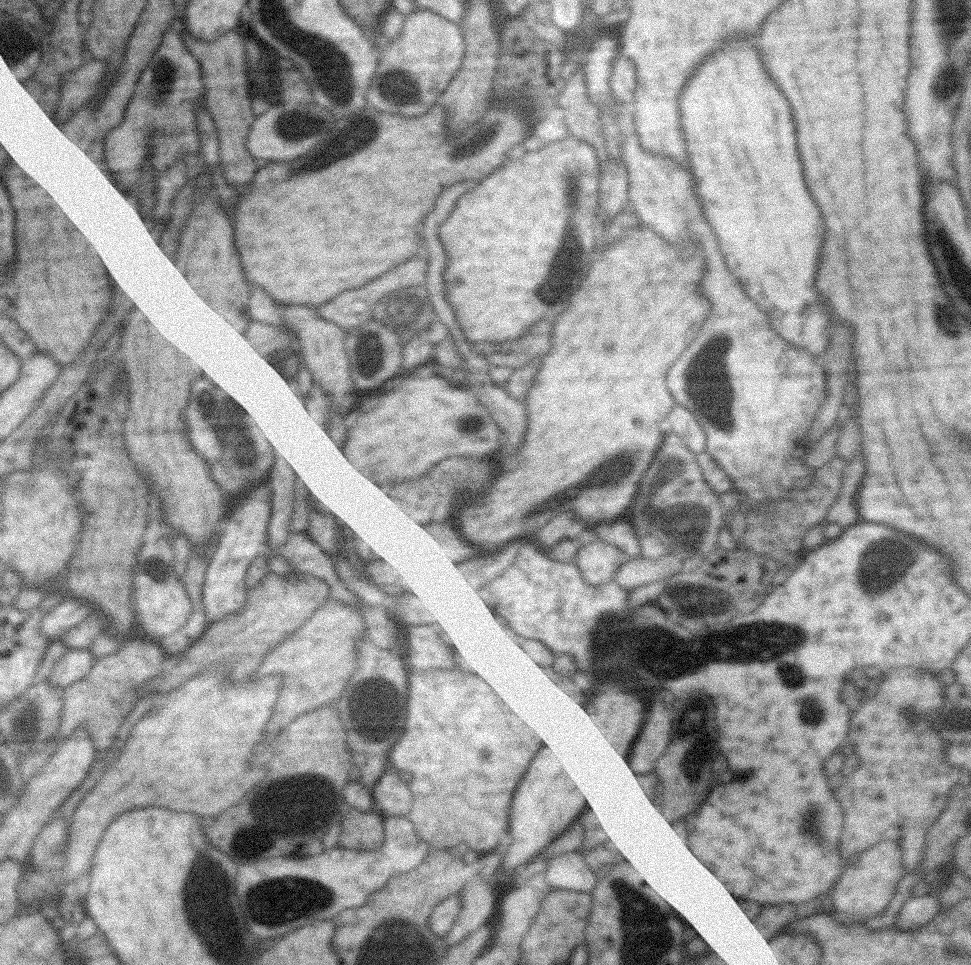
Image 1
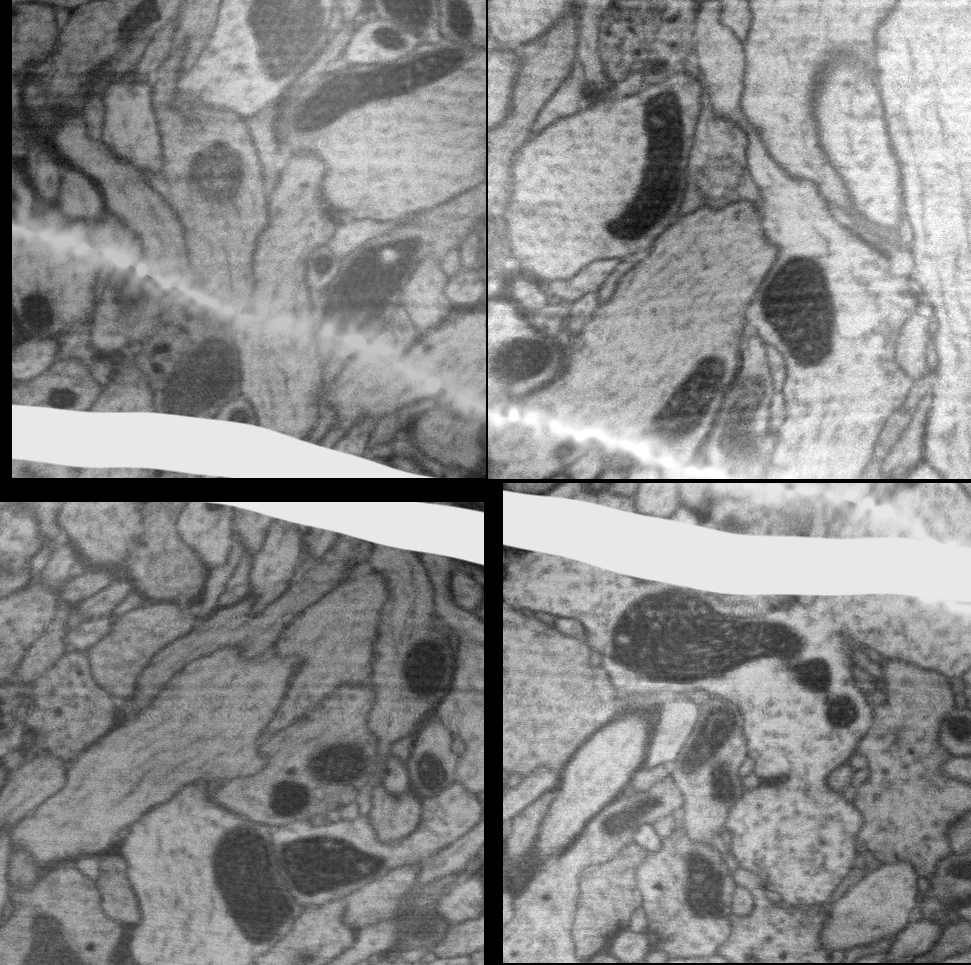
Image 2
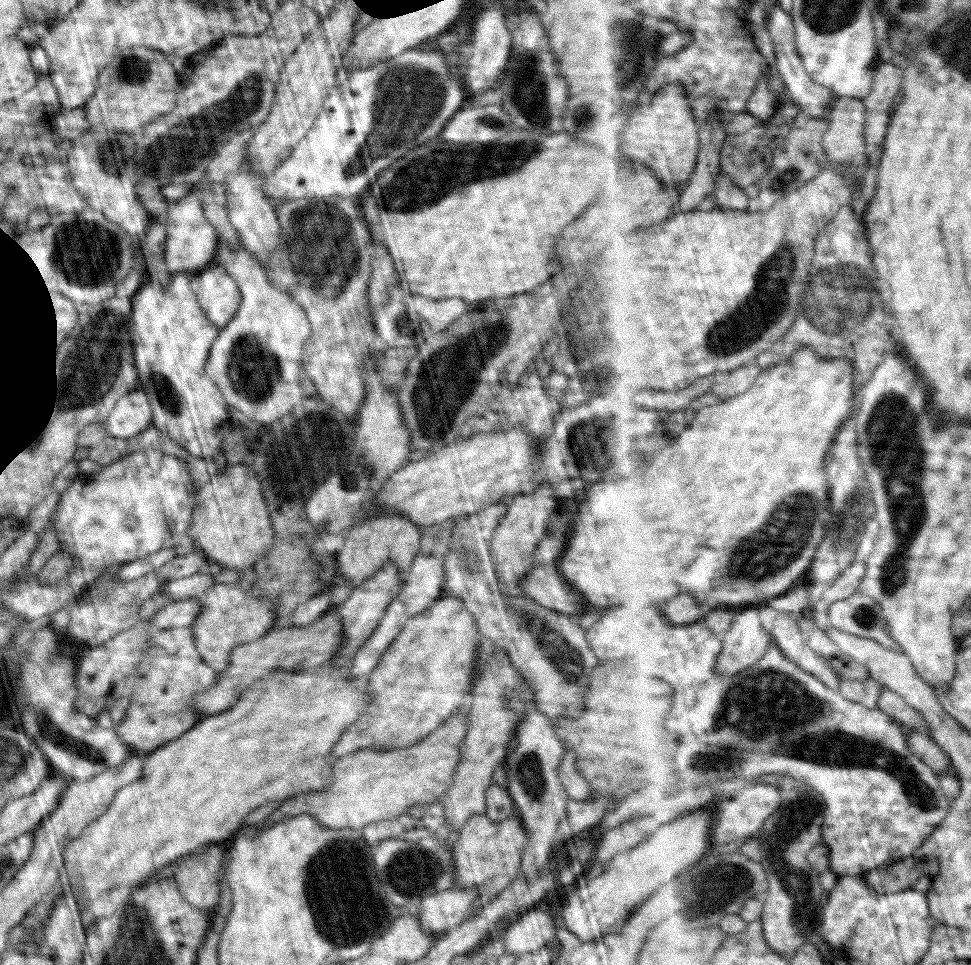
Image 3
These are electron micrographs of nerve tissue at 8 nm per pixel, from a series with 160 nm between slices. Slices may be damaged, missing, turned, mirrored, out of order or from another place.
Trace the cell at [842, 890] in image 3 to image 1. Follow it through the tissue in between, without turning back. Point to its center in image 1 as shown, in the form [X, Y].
[879, 598]

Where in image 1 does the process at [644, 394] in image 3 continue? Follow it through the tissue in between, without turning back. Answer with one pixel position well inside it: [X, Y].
[515, 353]

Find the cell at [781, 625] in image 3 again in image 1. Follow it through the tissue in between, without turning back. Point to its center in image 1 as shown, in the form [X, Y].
[618, 533]

